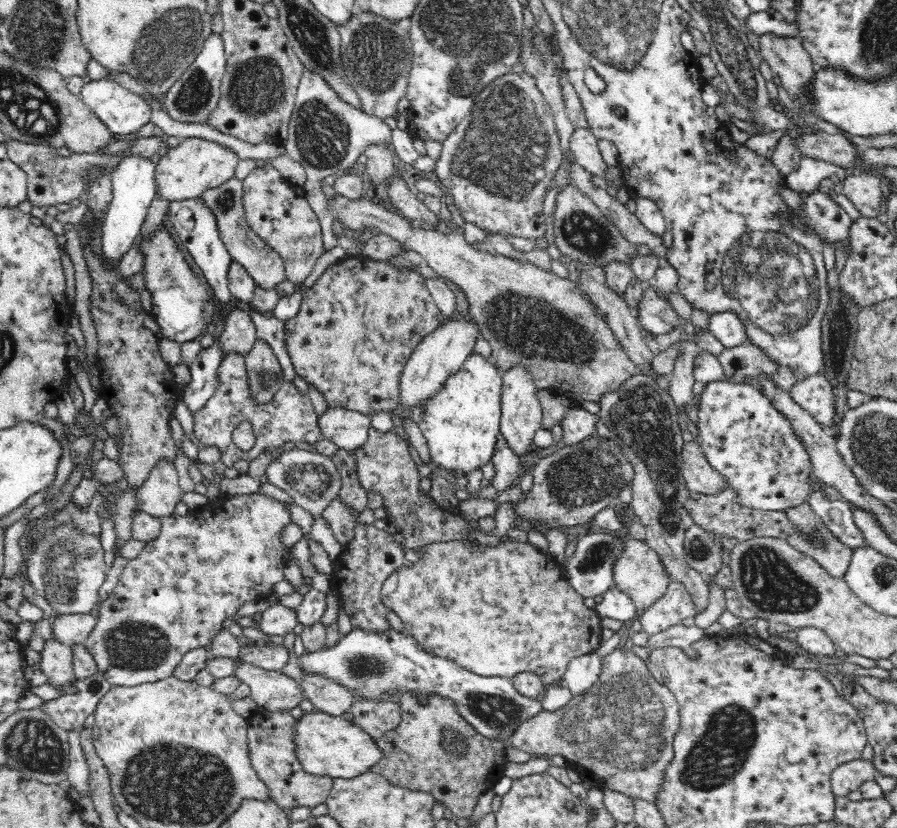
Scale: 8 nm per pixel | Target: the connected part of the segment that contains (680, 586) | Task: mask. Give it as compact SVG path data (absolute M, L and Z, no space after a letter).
M673 580L664 598L660 598L656 604L640 614L639 622L642 625L642 631L650 636L677 625L684 618L695 614L691 596L684 583Z

